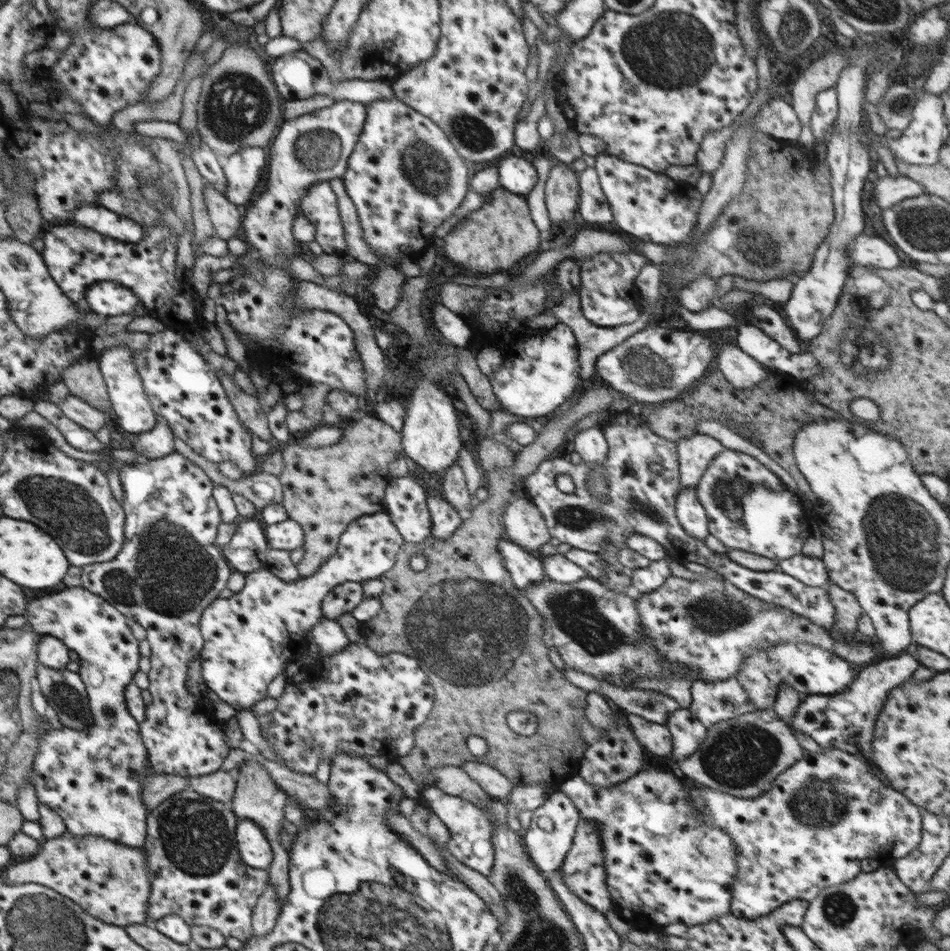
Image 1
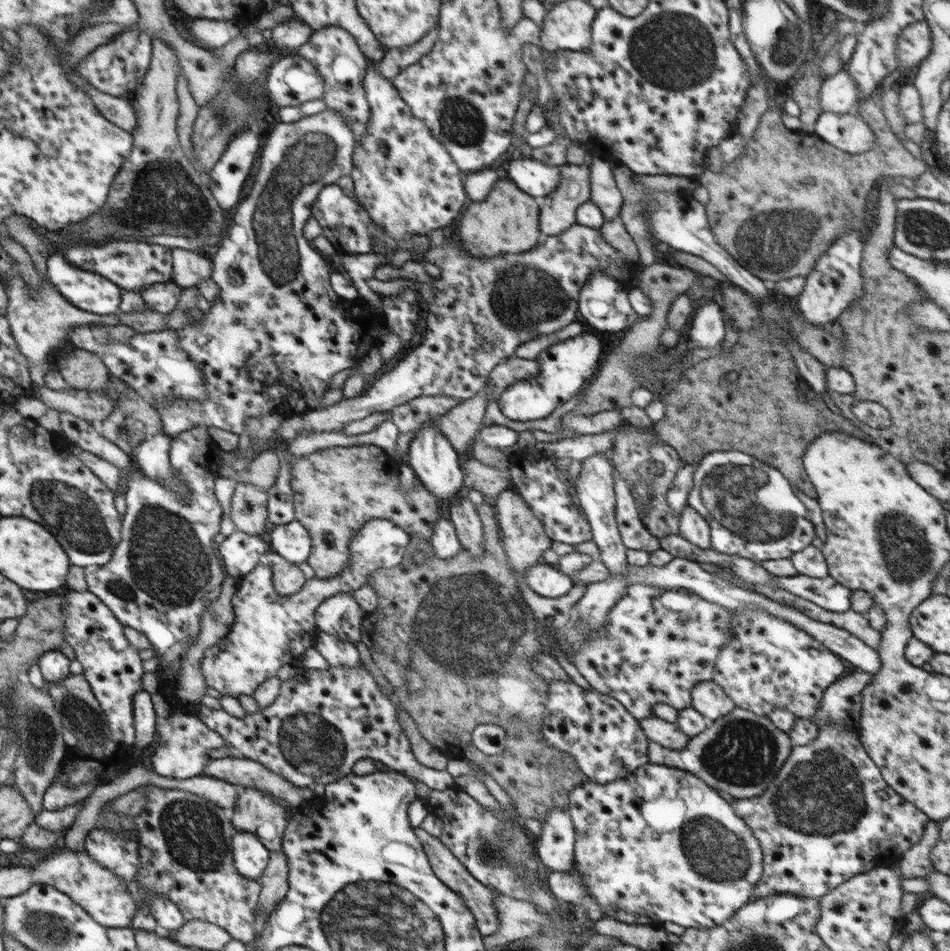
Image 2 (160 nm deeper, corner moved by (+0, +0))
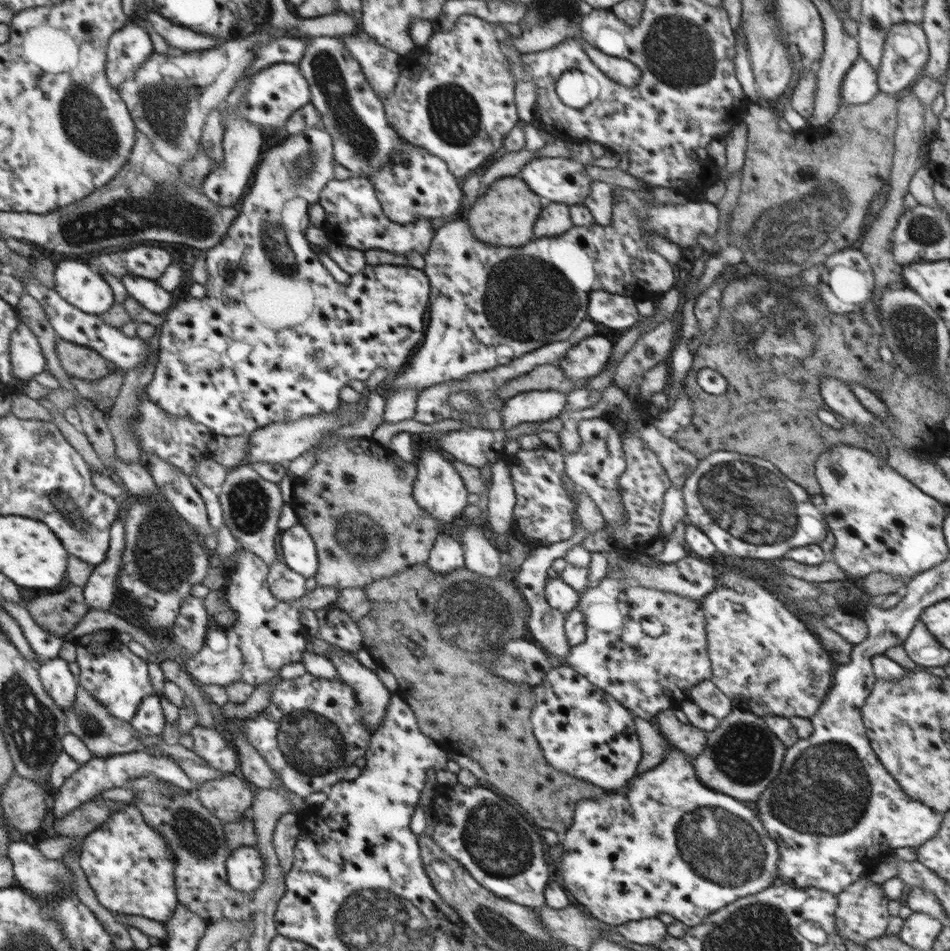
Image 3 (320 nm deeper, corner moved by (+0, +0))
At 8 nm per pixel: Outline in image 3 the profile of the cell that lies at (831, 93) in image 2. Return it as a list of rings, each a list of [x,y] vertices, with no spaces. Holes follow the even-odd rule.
[[[864,59],[854,61],[842,80],[841,104],[864,104],[872,100],[879,91],[878,75]]]

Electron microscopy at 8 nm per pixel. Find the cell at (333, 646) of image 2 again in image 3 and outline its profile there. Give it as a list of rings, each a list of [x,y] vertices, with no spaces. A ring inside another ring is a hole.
[[[333,648],[328,658],[338,671],[338,679],[353,688],[361,708],[361,717],[367,724],[367,733],[372,736],[387,713],[392,693],[374,671],[358,661],[355,654]]]

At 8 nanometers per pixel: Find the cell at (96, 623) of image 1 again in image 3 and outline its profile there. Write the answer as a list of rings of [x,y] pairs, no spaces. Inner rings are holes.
[[[98,631],[72,639],[77,647],[77,662],[80,667],[78,685],[87,689],[96,700],[110,710],[112,716],[129,723],[138,714],[143,699],[156,694],[148,676],[148,666],[142,658],[132,654],[126,643],[122,644],[114,632]]]

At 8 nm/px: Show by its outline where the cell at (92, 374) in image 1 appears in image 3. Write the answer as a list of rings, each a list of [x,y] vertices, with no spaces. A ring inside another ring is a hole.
[[[57,337],[55,350],[61,366],[73,379],[96,382],[111,373],[113,368],[98,351]]]

